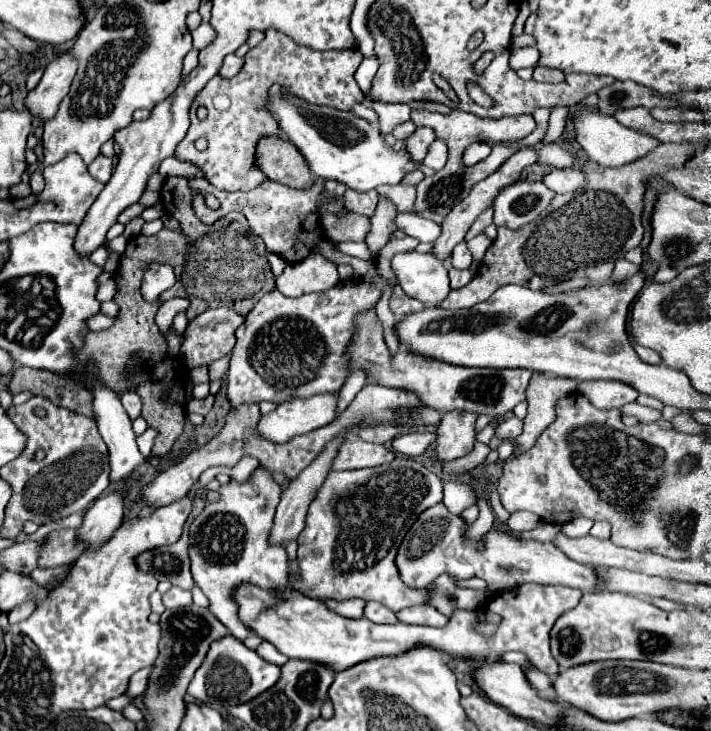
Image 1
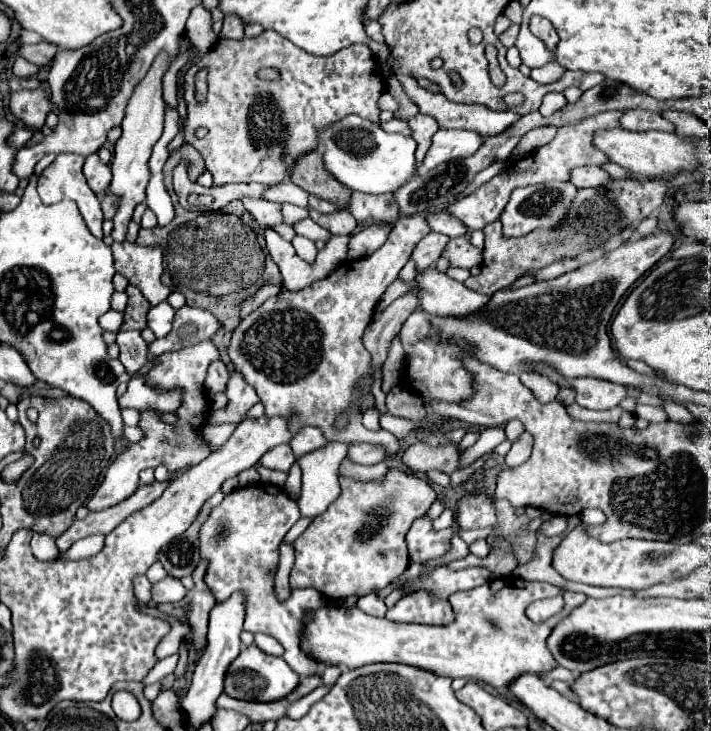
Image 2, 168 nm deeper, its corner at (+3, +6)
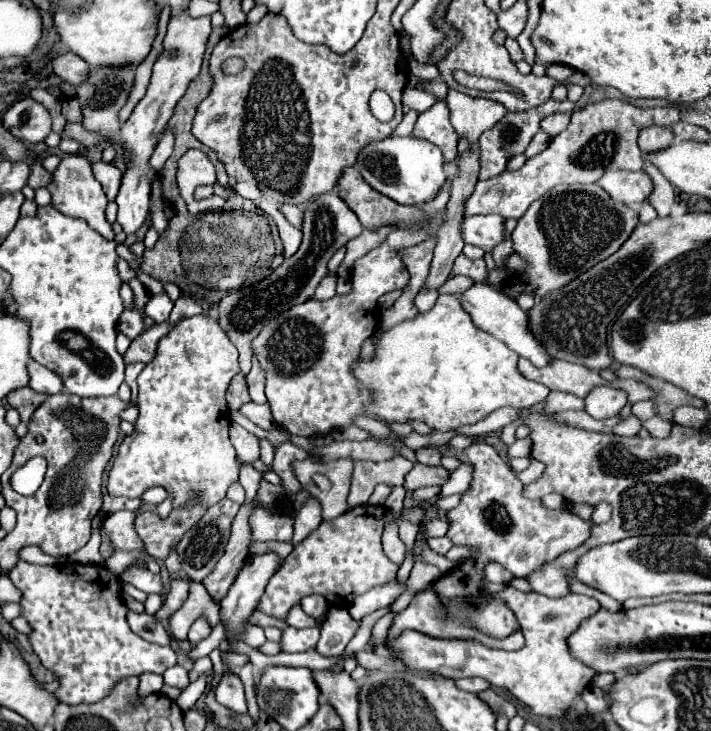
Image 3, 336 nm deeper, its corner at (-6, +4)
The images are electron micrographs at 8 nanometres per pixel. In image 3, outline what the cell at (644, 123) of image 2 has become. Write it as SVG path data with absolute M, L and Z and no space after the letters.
M648 126L642 128L638 134L638 146L644 154L666 148L668 144L672 144L672 140L674 140L674 132L670 126Z

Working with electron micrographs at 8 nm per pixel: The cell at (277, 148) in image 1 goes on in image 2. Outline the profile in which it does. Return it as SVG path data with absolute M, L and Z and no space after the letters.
M323 150L301 156L293 168L291 180L309 194L315 194L323 200L333 202L341 210L347 210L351 190L347 190L347 186L341 186L337 178L327 174L327 168L323 166Z

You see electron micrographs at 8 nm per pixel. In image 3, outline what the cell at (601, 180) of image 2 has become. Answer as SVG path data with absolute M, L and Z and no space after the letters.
M644 170L638 172L606 172L598 184L608 192L608 196L616 202L638 204L644 202L652 192L652 180Z

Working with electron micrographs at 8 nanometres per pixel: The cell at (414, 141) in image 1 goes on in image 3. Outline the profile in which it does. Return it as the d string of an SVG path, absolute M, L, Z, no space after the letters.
M436 102L430 110L420 112L412 134L436 144L442 150L446 160L452 160L452 156L456 156L458 134L454 132L454 128L450 124L448 108L444 102Z

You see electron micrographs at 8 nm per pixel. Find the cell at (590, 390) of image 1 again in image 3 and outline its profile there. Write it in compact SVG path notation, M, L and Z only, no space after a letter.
M596 386L584 398L586 412L592 418L598 418L598 420L616 416L624 408L624 404L628 402L626 396L628 394L624 390L618 390L618 388L612 388L612 386Z

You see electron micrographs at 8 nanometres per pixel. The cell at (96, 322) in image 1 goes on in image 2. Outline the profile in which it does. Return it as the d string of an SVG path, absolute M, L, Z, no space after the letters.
M109 310L109 312L105 312L105 314L99 318L99 324L101 324L103 330L119 332L121 326L123 326L123 314L121 314L121 312L115 312L115 310Z

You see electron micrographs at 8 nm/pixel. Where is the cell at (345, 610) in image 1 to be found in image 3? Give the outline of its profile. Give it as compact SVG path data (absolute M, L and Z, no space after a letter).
M306 458L294 464L294 472L304 490L320 500L324 520L334 520L350 508L346 504L346 498L354 472L352 458L340 458L332 462L312 462Z

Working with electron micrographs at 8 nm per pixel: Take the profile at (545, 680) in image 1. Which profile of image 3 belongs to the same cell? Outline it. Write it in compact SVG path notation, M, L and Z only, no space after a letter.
M586 688L586 692L582 692L580 698L584 700L586 710L590 714L598 714L608 708L608 700L604 698L604 690L600 690L600 688Z

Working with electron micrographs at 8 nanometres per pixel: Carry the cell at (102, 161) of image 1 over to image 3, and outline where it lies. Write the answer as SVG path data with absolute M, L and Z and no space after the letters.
M106 162L92 164L92 172L94 172L94 178L102 184L102 190L108 196L108 200L114 200L118 194L122 172L114 164L106 164Z

